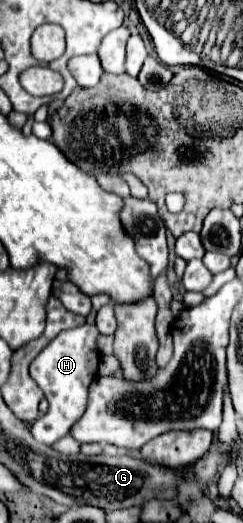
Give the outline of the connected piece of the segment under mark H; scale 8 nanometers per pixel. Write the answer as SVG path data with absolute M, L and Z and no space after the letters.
M82 325L76 329L62 331L52 343L32 361L30 365L30 377L38 383L38 387L44 391L50 409L46 415L38 417L34 425L30 427L30 433L36 441L44 445L54 445L64 435L68 435L68 429L80 419L80 415L86 409L86 397L88 397L88 385L98 375L100 365L100 353L96 347L98 329L96 325Z

